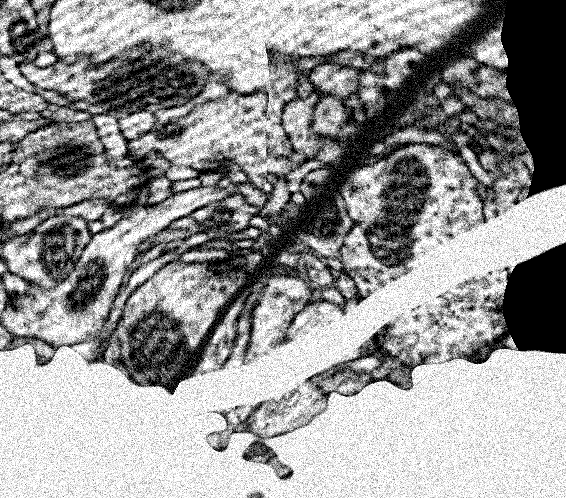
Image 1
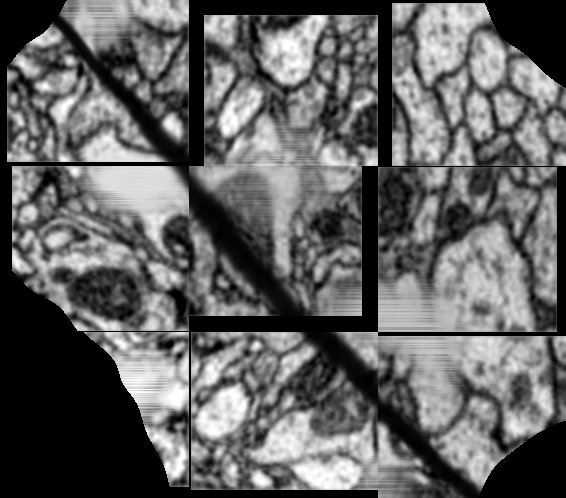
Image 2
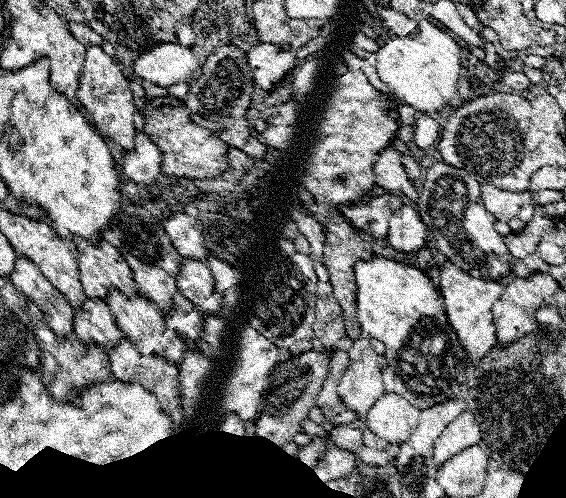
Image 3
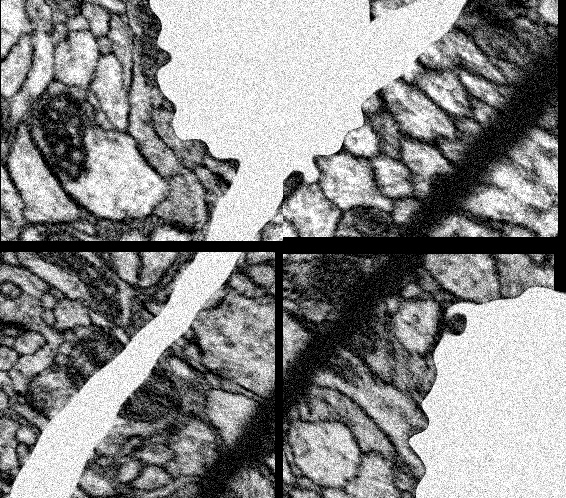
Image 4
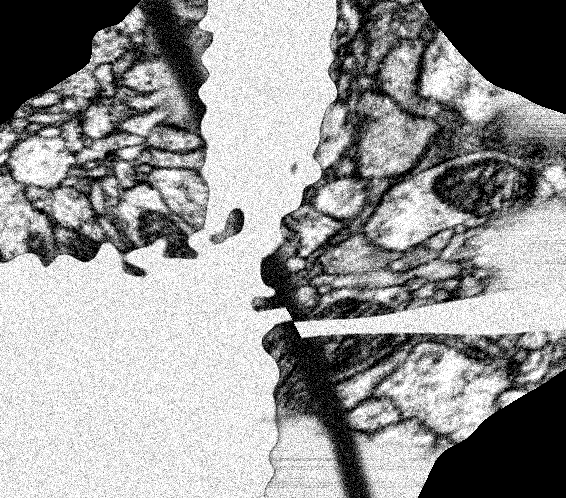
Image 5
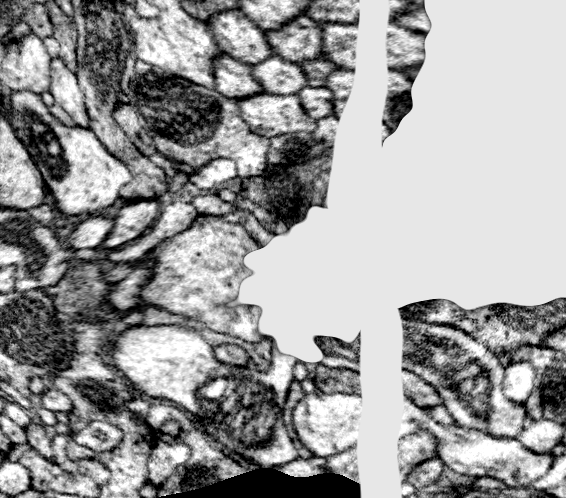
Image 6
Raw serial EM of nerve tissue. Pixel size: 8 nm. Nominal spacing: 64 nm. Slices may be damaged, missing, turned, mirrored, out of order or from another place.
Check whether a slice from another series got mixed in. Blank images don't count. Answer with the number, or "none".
1

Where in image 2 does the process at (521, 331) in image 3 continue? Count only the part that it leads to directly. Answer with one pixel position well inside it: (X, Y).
(153, 54)

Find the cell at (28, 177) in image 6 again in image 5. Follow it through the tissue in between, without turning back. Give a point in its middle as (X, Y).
(386, 141)

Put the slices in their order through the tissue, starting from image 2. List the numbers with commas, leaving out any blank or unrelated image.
2, 5, 3, 4, 6

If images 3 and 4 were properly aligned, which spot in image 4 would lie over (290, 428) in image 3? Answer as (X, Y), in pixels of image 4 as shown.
(135, 2)

